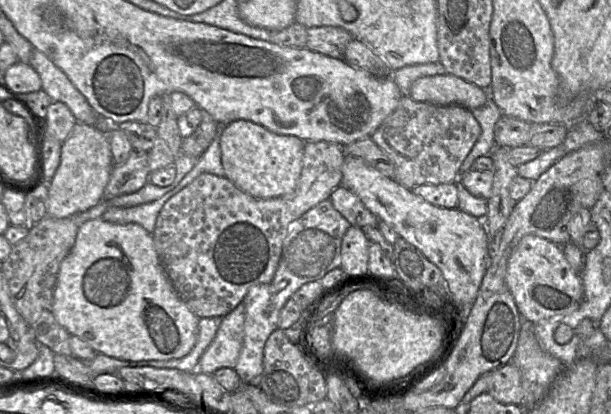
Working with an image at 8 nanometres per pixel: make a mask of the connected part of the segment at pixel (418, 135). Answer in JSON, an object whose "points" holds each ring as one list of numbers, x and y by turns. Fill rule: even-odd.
{"points":[[402,96,397,108,371,135,394,164,393,179,407,189,431,184,455,183,460,167,481,134,472,112,462,106,436,106]]}

